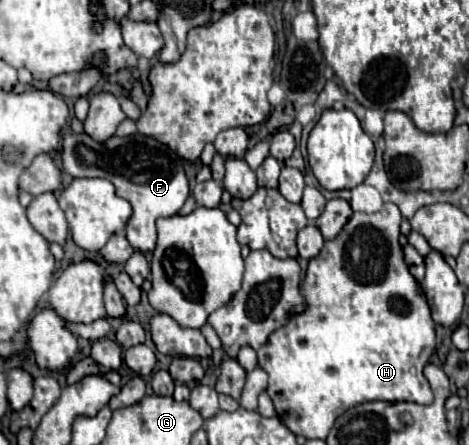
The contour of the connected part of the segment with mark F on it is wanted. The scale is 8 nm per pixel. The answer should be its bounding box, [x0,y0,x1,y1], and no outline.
[63,134,189,252]

